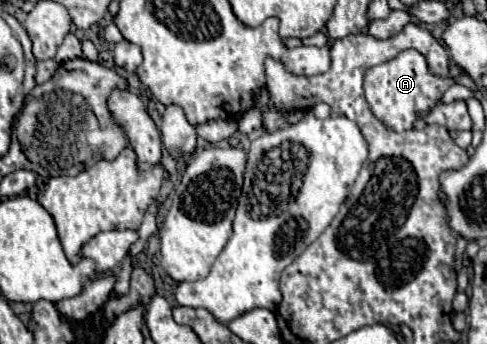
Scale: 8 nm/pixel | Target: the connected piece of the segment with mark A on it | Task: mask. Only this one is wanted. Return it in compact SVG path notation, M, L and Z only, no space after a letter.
M405 49L397 55L397 59L389 59L385 63L379 63L377 67L371 67L365 73L363 91L371 113L387 129L405 131L405 129L411 129L411 125L415 123L415 117L429 113L453 83L455 79L441 79L441 75L433 75L429 71L429 65L425 63L425 55L413 49Z

